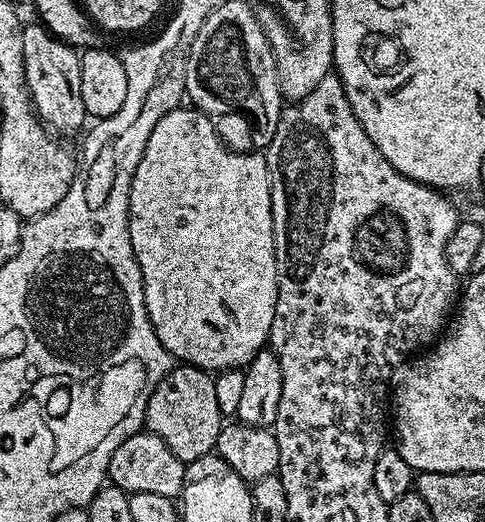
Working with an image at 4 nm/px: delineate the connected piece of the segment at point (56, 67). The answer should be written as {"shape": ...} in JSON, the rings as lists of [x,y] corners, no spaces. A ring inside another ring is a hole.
{"shape":[[[44,24],[23,25],[23,78],[27,84],[27,94],[31,97],[36,117],[56,134],[84,128],[79,58],[80,54],[74,48],[59,40]]]}

